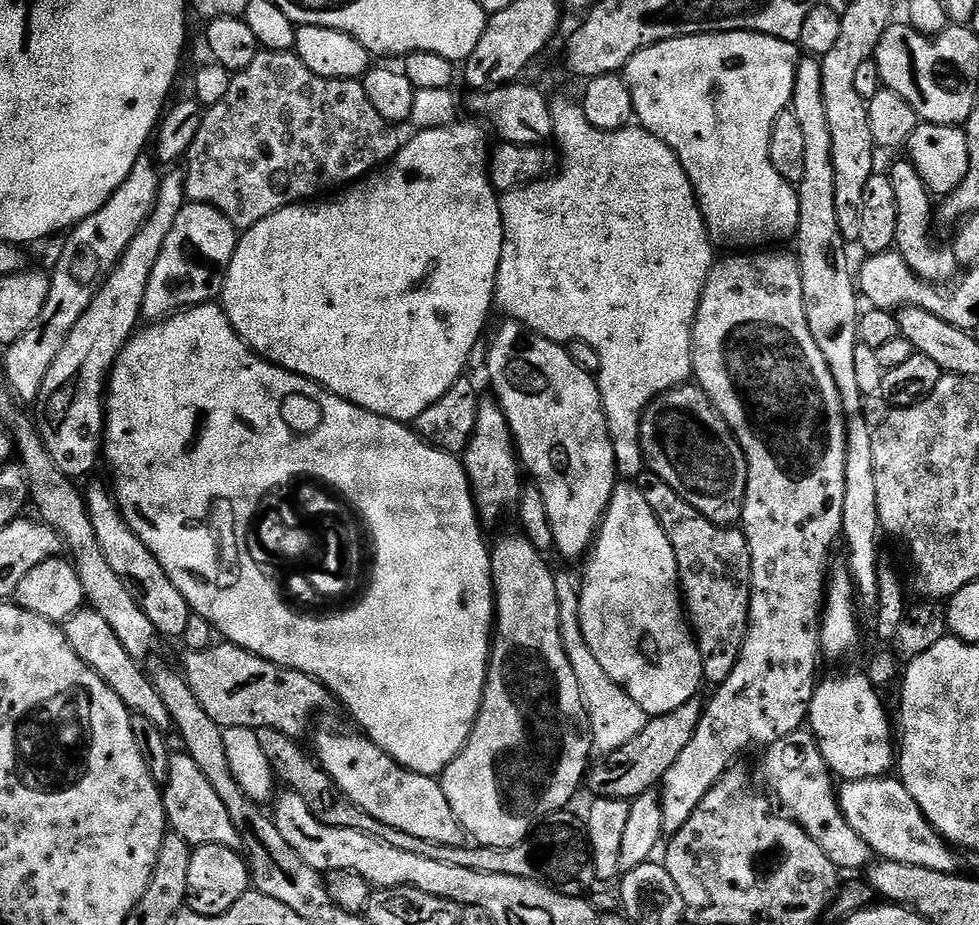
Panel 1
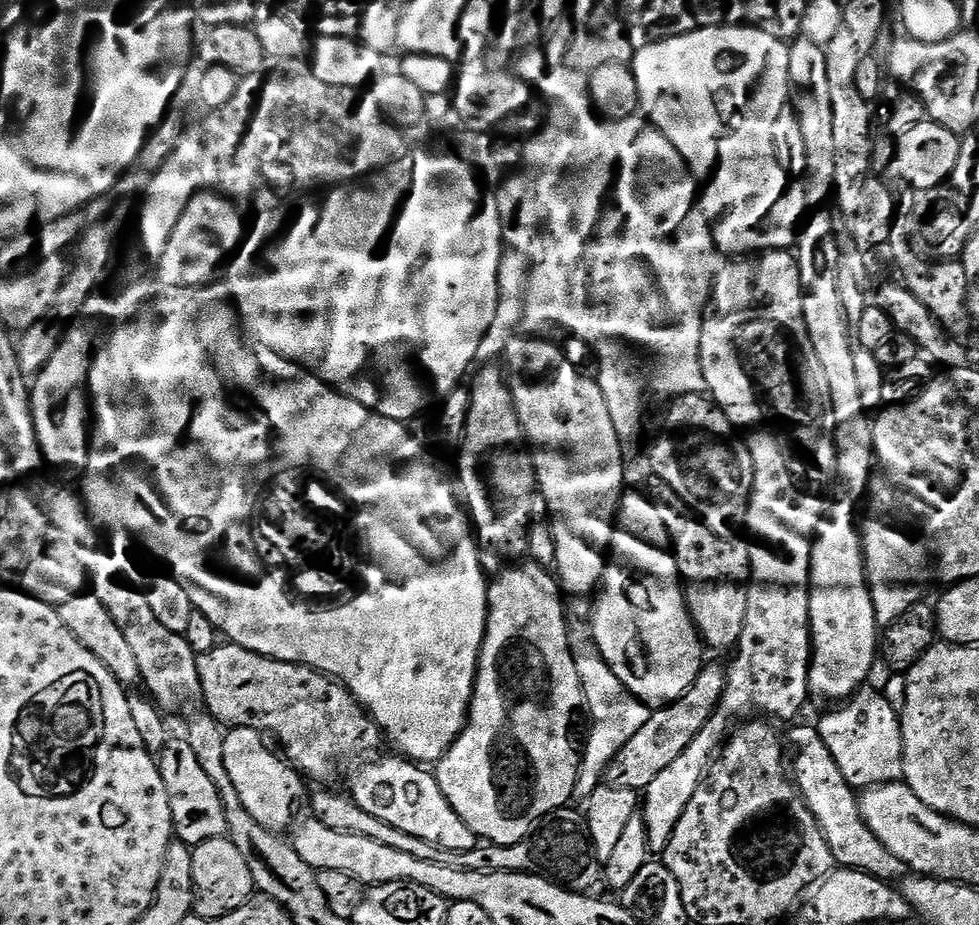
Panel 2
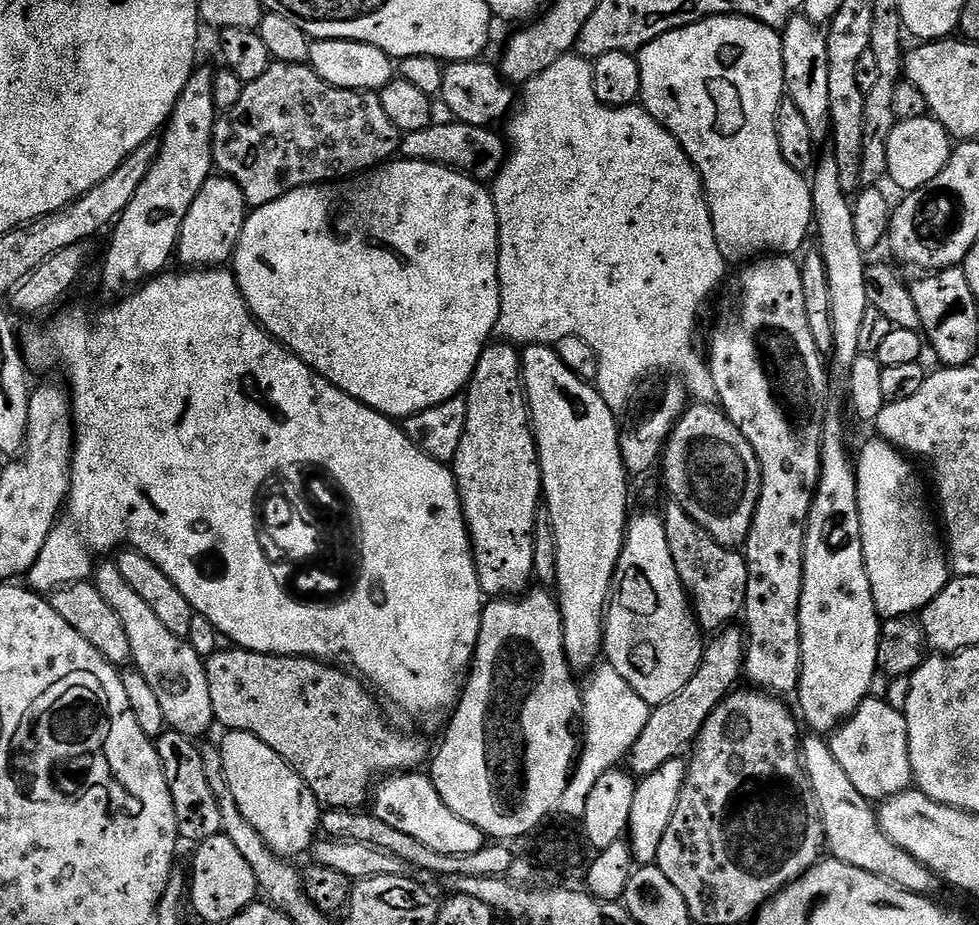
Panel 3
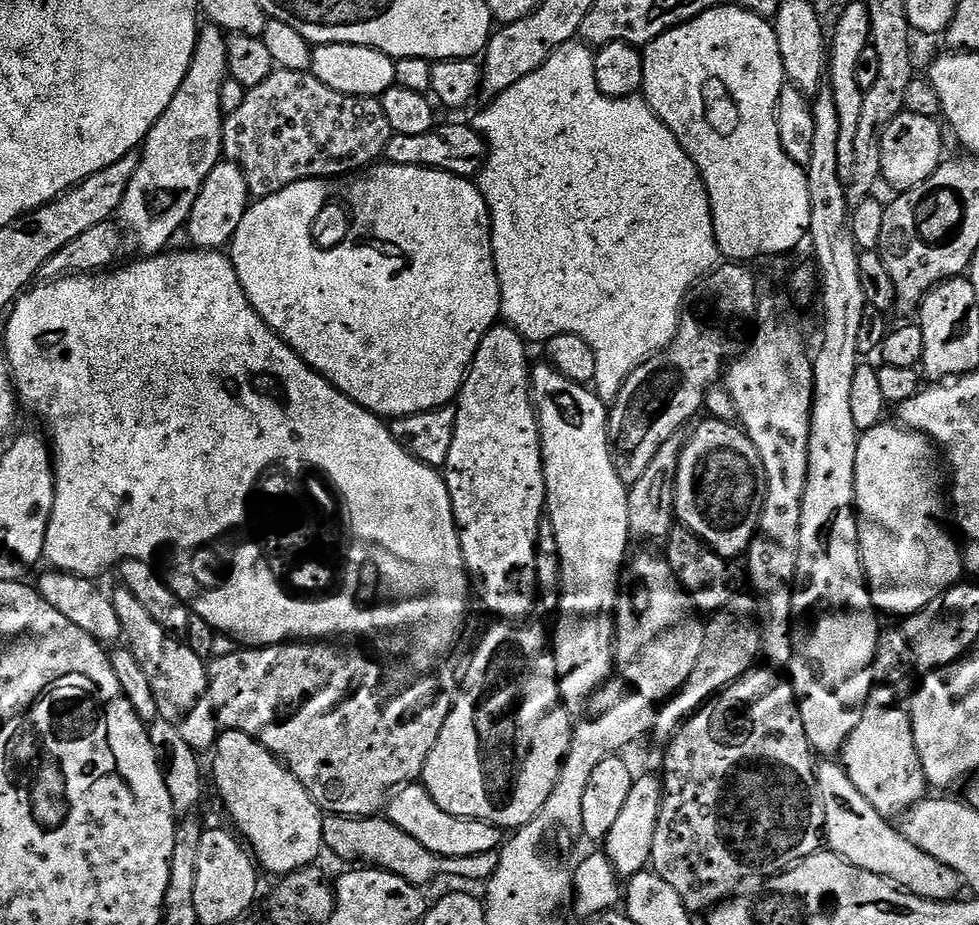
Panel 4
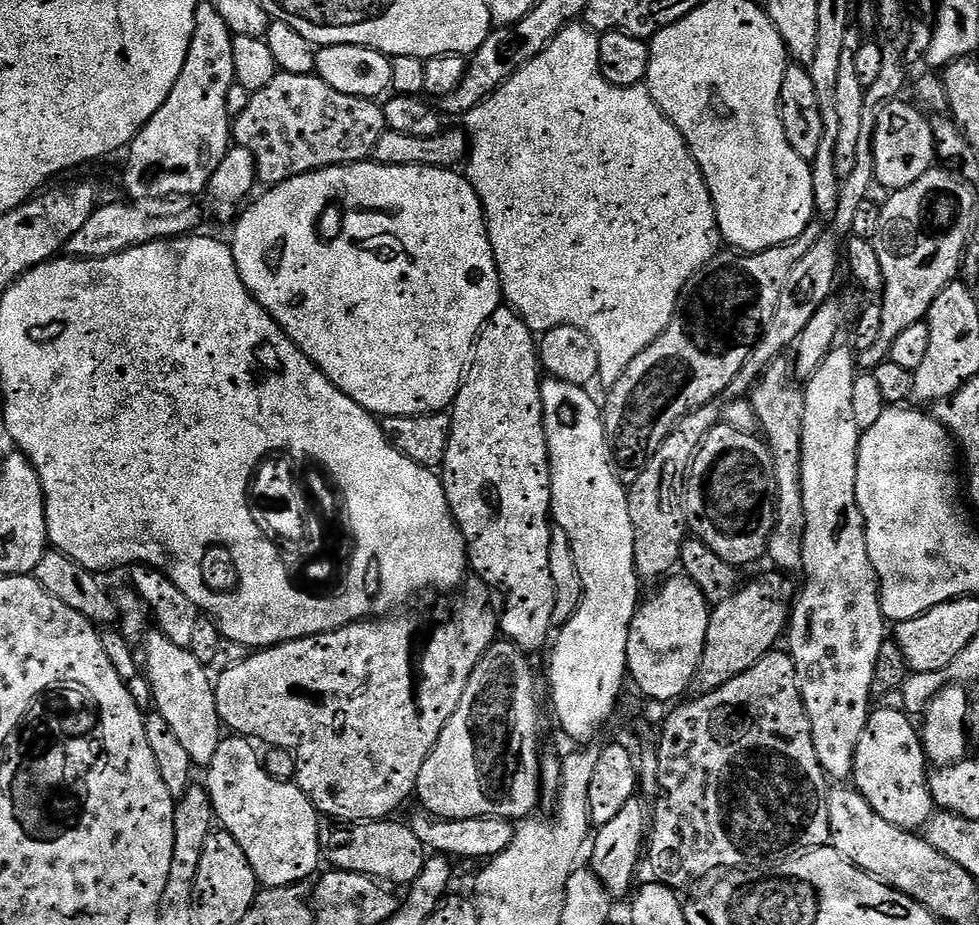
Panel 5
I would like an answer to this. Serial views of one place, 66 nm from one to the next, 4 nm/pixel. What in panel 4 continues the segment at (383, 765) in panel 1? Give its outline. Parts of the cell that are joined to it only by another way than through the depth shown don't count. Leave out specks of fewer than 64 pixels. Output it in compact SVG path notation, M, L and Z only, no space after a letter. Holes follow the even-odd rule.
M423 783L406 784L389 799L386 805L386 818L394 822L410 838L418 838L426 850L430 850L435 856L449 856L450 858L466 858L474 854L486 854L495 852L501 847L501 829L495 824L489 824L487 820L471 820L465 816L455 816L444 812L434 798L424 789Z

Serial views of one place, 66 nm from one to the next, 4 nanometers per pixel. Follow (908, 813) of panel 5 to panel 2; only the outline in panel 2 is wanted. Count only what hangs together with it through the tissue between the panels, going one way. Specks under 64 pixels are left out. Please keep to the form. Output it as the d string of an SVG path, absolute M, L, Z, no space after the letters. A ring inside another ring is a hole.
M865 686L851 697L843 706L836 706L833 712L828 712L824 717L818 721L818 727L820 730L820 737L822 742L826 742L826 750L830 750L830 754L834 754L834 762L838 762L838 770L842 770L842 778L846 778L846 782L853 788L853 790L867 790L874 788L878 784L895 784L903 781L904 778L904 739L902 738L902 730L900 729L900 712L883 696L880 692L875 692L872 686Z

